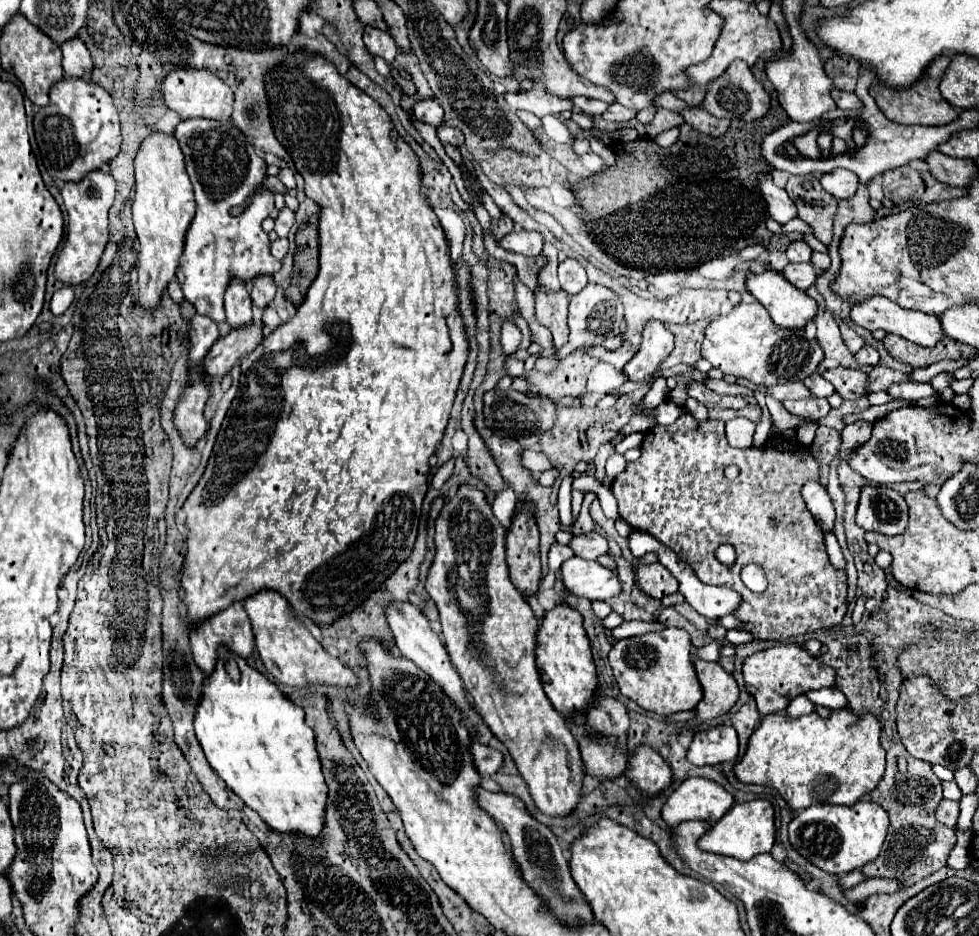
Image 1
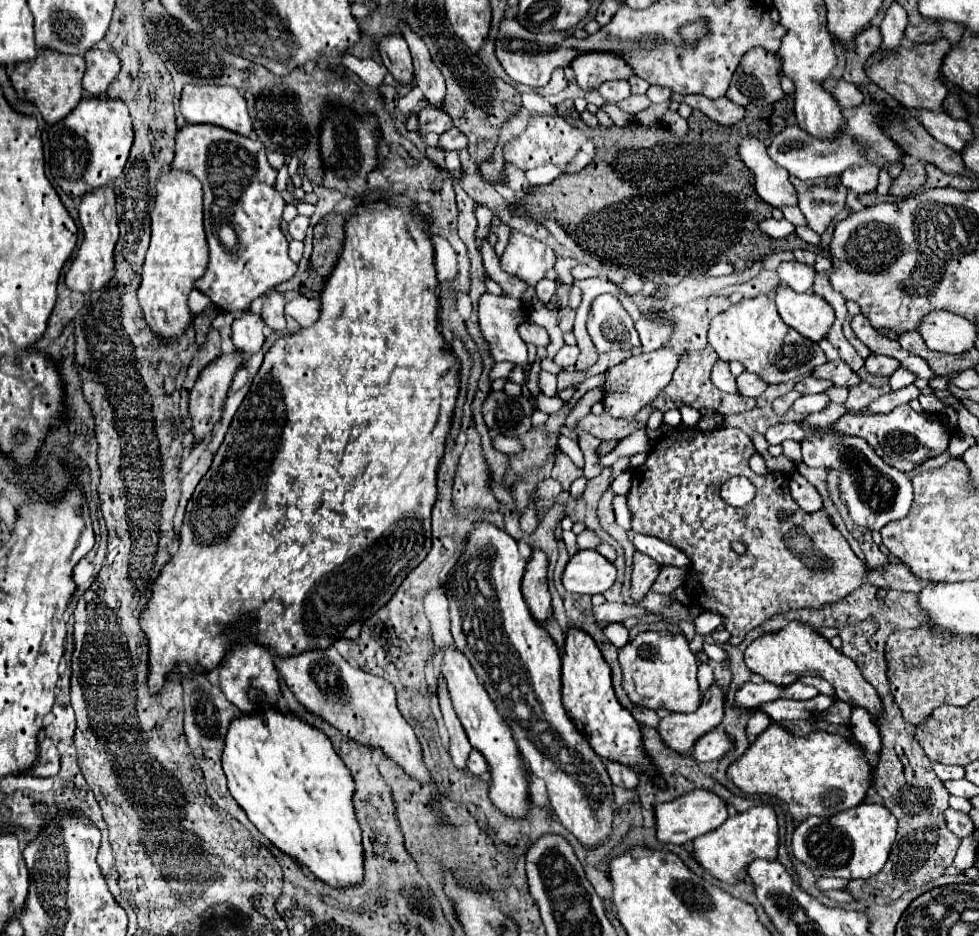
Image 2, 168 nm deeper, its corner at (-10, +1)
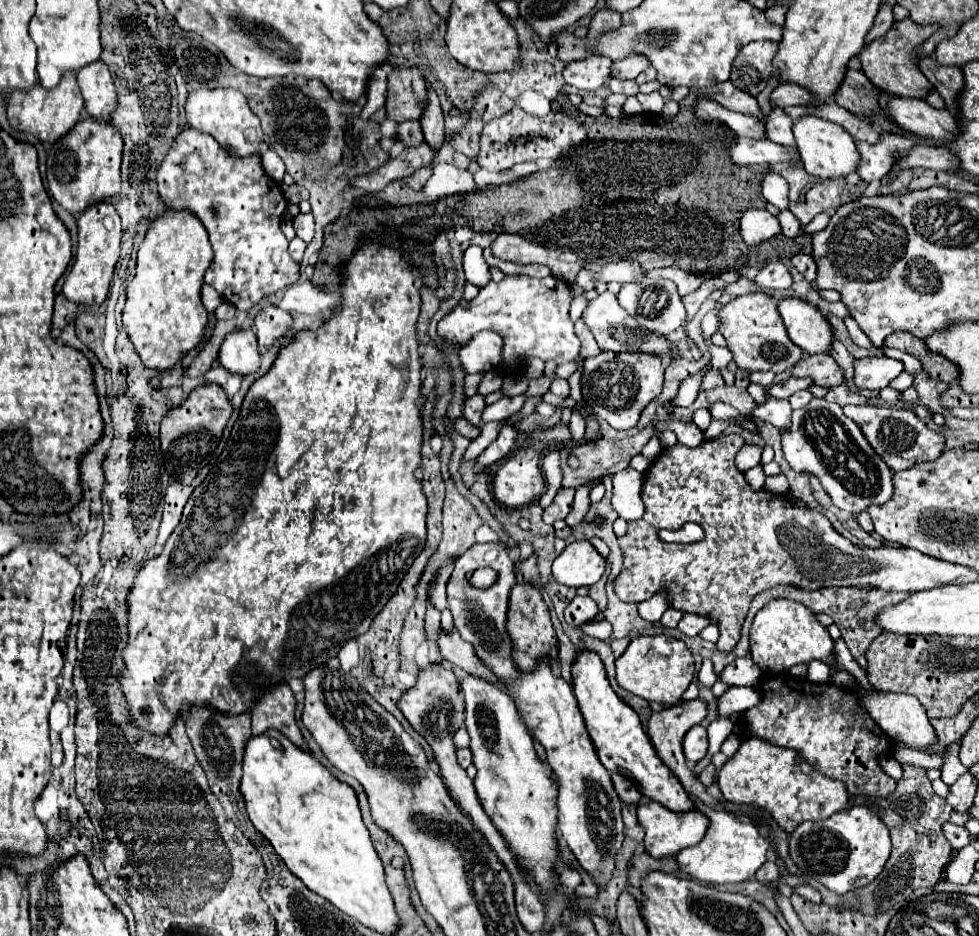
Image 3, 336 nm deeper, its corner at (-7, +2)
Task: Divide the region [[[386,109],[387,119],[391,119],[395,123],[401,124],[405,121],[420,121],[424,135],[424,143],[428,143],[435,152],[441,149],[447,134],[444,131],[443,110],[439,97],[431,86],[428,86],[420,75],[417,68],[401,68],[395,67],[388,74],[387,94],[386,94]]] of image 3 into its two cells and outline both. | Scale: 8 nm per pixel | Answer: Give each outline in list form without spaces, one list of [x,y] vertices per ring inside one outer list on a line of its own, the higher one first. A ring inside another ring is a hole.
[[[395,67],[388,74],[386,117],[395,123],[420,121],[428,105],[427,84],[417,68]]]
[[[427,85],[428,91],[428,105],[423,113],[420,122],[424,135],[424,143],[428,143],[435,152],[441,149],[447,134],[444,131],[444,117],[443,110],[439,97],[431,86]]]

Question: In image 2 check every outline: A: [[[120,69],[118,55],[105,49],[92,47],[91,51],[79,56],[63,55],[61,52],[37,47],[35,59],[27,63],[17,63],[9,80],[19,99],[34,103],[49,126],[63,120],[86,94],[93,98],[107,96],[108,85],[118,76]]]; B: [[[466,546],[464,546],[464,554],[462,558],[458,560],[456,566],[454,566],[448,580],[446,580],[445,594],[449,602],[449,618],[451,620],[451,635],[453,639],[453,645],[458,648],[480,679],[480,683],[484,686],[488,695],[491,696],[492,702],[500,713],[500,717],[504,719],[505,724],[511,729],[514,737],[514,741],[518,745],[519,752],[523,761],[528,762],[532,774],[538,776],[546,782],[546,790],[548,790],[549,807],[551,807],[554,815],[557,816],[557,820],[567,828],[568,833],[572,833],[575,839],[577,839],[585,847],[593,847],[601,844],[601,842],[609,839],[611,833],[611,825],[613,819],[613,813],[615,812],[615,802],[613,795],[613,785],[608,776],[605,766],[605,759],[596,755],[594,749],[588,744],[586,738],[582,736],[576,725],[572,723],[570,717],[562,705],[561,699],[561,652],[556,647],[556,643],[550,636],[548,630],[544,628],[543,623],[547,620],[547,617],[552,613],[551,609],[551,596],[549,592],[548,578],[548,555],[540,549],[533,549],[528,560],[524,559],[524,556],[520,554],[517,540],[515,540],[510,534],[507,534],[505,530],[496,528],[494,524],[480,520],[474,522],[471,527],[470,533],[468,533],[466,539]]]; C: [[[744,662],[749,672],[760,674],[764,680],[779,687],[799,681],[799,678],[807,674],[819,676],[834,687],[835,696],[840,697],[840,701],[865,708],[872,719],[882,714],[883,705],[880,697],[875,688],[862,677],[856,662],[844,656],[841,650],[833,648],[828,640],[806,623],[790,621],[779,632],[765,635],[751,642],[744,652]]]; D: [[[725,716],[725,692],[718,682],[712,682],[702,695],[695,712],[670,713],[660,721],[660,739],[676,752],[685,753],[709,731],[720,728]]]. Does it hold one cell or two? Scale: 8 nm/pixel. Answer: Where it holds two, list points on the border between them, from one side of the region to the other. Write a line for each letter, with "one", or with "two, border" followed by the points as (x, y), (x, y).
A: two, border (83, 56), (84, 70), (81, 86), (86, 93)
B: two, border (527, 560), (520, 582), (520, 591), (531, 613), (542, 623)
C: one
D: one

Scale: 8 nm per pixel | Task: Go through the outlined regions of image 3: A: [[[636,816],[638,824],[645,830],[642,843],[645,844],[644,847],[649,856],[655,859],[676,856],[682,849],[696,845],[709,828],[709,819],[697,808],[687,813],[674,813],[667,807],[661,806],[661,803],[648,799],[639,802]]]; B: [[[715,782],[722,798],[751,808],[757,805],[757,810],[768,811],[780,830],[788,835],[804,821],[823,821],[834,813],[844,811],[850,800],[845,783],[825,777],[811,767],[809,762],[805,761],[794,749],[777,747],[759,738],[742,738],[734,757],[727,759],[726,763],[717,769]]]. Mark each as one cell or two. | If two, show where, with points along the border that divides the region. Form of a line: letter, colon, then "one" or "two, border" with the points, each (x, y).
A: one
B: one

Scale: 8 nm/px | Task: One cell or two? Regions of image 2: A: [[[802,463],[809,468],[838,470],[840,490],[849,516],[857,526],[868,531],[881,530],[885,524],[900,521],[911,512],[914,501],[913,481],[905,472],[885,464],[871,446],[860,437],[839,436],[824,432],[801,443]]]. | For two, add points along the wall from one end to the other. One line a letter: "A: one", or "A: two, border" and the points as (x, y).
A: one

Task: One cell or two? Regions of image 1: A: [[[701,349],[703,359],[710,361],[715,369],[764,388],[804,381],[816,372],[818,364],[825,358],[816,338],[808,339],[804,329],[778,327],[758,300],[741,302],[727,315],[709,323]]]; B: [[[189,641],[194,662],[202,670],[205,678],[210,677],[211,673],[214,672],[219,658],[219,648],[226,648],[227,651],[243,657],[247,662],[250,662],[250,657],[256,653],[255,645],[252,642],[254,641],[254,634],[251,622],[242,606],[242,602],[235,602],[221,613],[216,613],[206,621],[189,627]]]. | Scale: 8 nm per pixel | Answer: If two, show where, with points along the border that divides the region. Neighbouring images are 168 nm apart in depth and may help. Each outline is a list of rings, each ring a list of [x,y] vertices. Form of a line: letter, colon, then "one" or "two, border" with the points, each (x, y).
A: one
B: one

